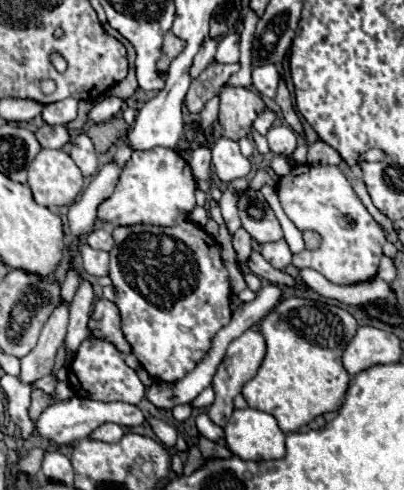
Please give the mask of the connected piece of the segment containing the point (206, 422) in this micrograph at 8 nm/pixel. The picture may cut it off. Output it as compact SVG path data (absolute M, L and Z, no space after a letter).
M204 413L198 415L196 425L198 425L198 431L200 431L206 439L210 439L210 441L220 441L220 439L224 439L224 429L218 427L218 425L214 425L214 423L208 419L208 415L204 415Z

